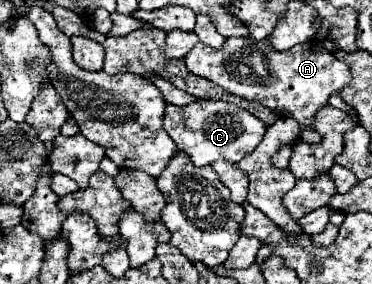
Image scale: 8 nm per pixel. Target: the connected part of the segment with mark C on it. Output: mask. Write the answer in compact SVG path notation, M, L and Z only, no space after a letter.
M194 101L184 107L168 105L164 115L164 129L178 149L186 151L192 157L196 167L210 165L218 159L228 159L238 163L242 157L252 153L266 133L266 125L248 113L246 109L228 103L228 101Z

